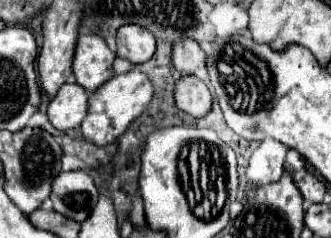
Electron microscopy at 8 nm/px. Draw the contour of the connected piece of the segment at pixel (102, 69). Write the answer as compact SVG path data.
M79 35L75 47L73 73L77 83L89 91L95 91L113 77L115 53L99 35Z

